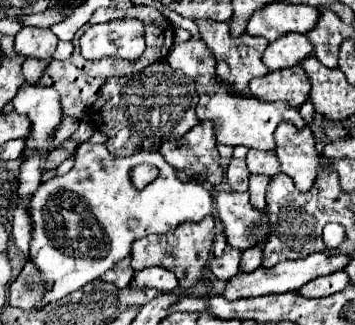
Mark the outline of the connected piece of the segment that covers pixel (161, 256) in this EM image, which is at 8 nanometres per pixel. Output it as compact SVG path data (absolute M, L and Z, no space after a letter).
M208 215L200 223L184 223L182 227L178 227L172 233L148 235L148 237L134 241L131 266L134 271L140 271L147 267L164 267L178 277L178 285L182 289L190 289L204 277L204 271L210 261L212 241L214 241L214 217Z

